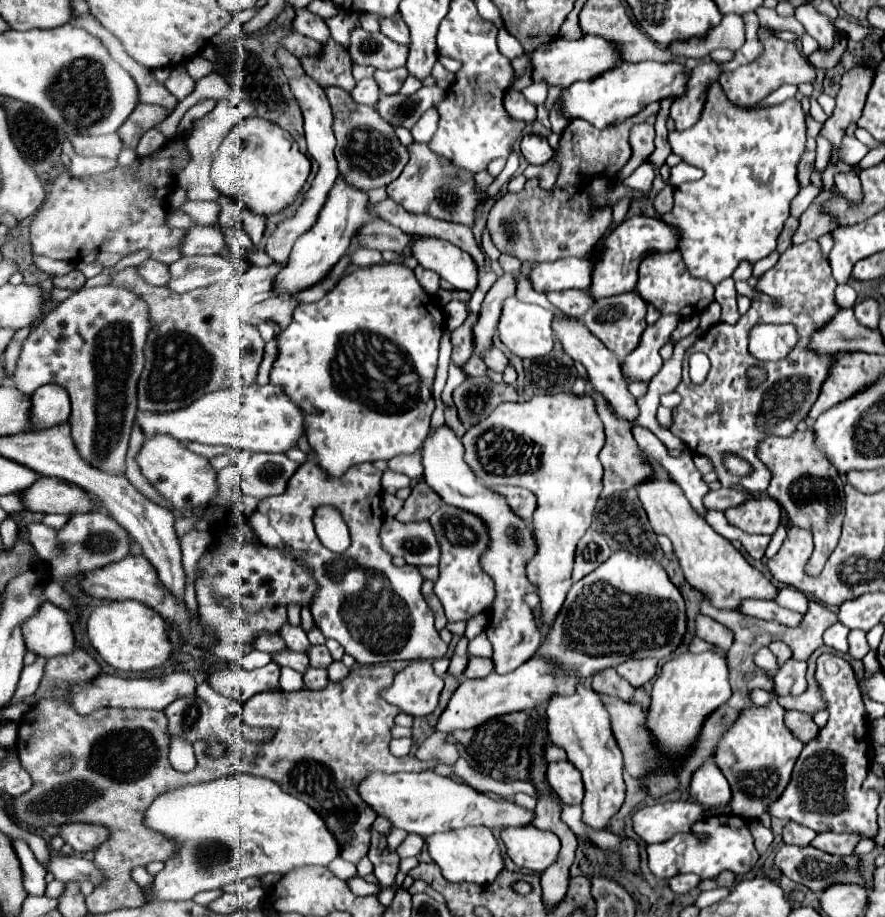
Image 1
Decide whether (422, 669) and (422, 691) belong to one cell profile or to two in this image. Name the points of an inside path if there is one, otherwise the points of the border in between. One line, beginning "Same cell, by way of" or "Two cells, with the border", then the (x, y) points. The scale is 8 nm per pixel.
Same cell, by way of (425, 680)

